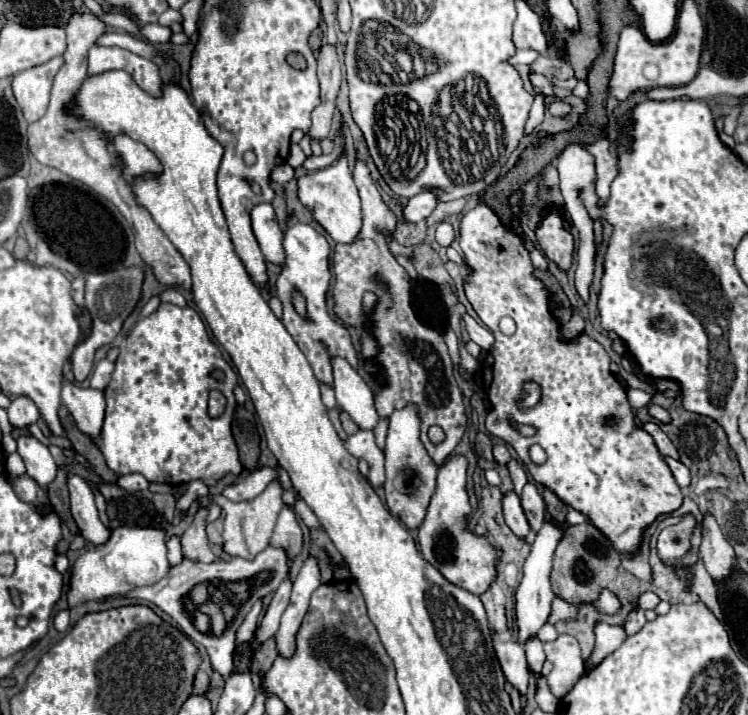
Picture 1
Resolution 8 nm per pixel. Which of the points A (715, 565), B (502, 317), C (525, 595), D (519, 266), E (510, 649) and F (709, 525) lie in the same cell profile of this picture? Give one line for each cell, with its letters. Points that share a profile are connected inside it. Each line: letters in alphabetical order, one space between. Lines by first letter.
A F
B D
C
E

